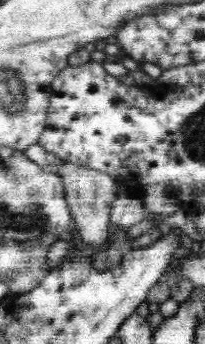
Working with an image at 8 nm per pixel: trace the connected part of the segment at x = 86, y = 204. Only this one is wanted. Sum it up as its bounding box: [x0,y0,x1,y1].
[58,161,119,249]

